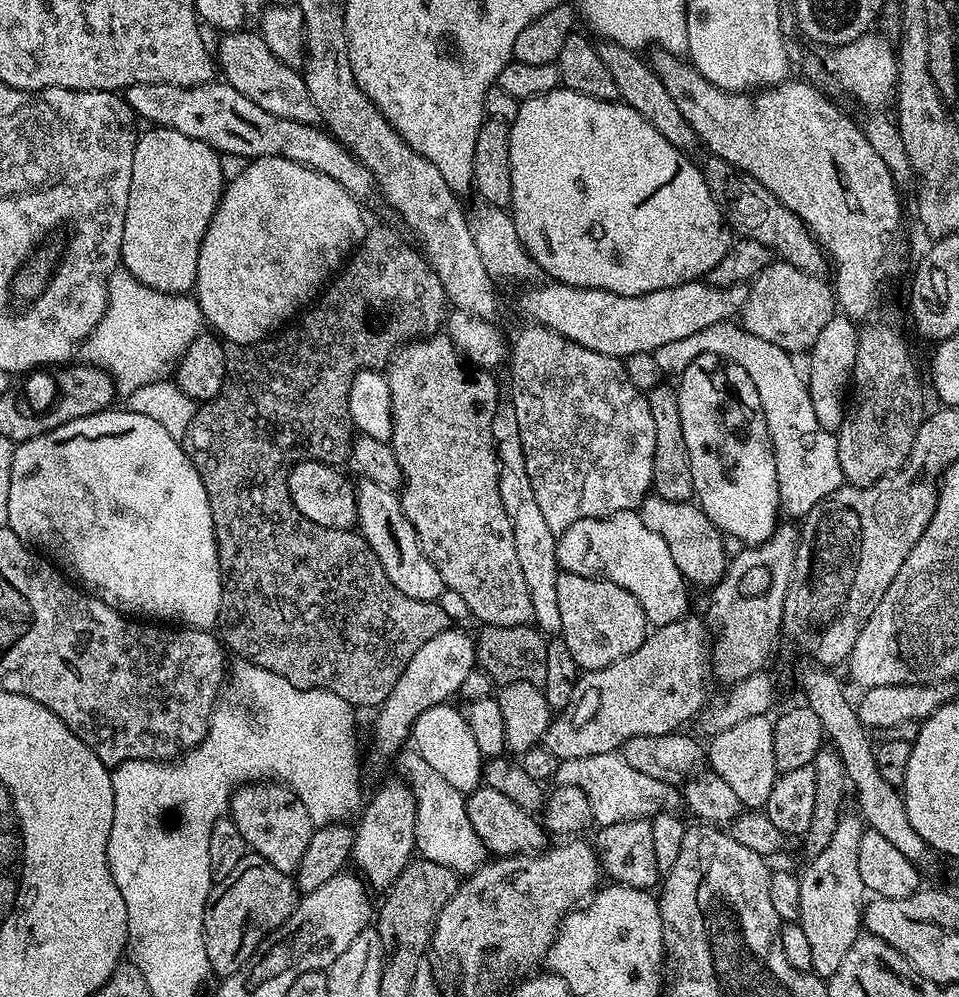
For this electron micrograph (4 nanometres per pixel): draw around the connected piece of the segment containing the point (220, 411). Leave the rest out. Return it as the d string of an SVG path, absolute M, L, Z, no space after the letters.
M369 227L364 233L364 241L343 265L339 275L327 285L323 295L299 319L289 323L283 330L269 335L268 339L258 341L257 344L228 344L224 350L226 374L222 390L215 398L197 407L182 441L184 453L192 460L194 470L198 470L198 478L202 478L202 486L206 486L206 498L210 502L210 514L216 535L216 553L220 559L220 574L224 585L220 599L218 636L225 649L229 653L236 652L232 654L239 659L248 660L254 666L262 666L262 670L270 670L270 674L278 674L278 678L286 678L290 686L321 688L333 692L357 709L375 709L383 704L390 690L394 690L398 678L402 678L406 662L410 662L410 658L414 658L414 654L418 654L418 650L421 646L426 646L430 638L445 631L450 621L439 602L406 598L406 594L402 594L402 590L398 590L398 586L394 586L394 582L386 578L382 562L378 562L374 550L370 550L359 531L318 526L318 522L310 522L310 518L303 516L290 498L288 475L295 464L301 464L304 460L317 460L333 466L343 465L343 460L345 463L352 455L354 439L352 419L348 413L350 382L354 382L359 372L383 369L403 345L426 336L435 336L445 327L450 311L448 295L442 290L442 282L432 265L411 243L409 244L392 228Z

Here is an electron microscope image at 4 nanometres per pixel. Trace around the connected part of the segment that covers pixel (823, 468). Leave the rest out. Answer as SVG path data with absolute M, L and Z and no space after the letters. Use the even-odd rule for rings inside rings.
M736 322L715 323L708 326L706 330L700 330L687 338L682 338L679 342L666 342L666 346L658 346L655 352L658 362L658 370L664 372L665 377L676 378L680 373L690 366L690 362L699 360L706 355L715 355L731 361L733 364L742 366L746 374L750 374L750 382L754 382L754 390L758 390L758 398L762 402L762 410L766 414L766 426L772 439L772 449L776 459L776 469L778 470L778 492L781 501L786 502L786 512L797 518L808 515L818 502L822 502L834 490L838 490L845 483L842 474L842 466L838 466L838 446L835 435L831 432L821 431L818 424L817 415L814 414L814 407L811 405L811 395L805 377L796 369L793 357L786 350L774 346L774 342L764 342L762 338L756 338Z

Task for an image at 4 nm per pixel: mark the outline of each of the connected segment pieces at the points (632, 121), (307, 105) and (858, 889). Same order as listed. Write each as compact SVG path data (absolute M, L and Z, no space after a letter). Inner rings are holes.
M563 86L523 101L518 110L518 118L514 118L510 125L510 215L520 244L528 251L530 258L538 262L545 277L557 284L568 284L571 288L597 288L623 296L637 296L707 277L708 271L722 262L730 246L729 229L716 199L710 194L710 186L706 186L701 165L697 161L695 164L690 157L692 156L671 145L638 110L626 103L590 98Z
M239 30L225 32L219 37L220 56L218 52L218 68L224 71L223 79L238 94L246 94L262 110L270 110L270 114L278 114L278 118L290 118L298 122L319 125L318 106L314 106L314 98L310 98L310 90L306 90L303 75L297 69L286 66L278 58L274 58L270 46L260 36L259 31Z
M845 819L830 838L830 846L811 857L804 872L799 873L802 895L798 922L813 951L812 972L823 980L837 972L847 951L862 934L866 889L862 874L858 874L858 844L865 830L863 819Z

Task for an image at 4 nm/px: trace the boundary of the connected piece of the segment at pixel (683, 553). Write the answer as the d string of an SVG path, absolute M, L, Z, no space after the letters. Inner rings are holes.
M650 494L640 503L638 511L642 522L646 522L646 527L654 530L654 534L658 534L666 542L670 558L674 558L674 566L678 566L685 580L693 585L715 586L724 577L730 559L730 552L724 549L725 537L720 529L710 522L710 518L706 518L699 504L666 502L666 498Z

